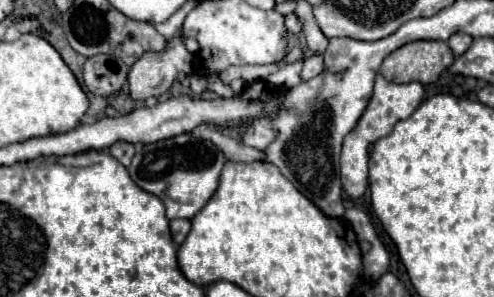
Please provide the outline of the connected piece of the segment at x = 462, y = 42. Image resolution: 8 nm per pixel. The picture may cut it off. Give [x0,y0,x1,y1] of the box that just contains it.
[447,34,473,56]

